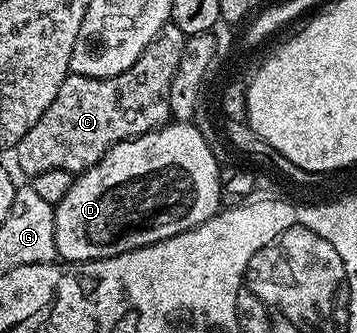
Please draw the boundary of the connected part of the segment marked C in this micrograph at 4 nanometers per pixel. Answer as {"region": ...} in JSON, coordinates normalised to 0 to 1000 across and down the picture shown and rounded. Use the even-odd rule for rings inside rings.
{"region":[[[473,63],[403,144],[392,180],[336,228],[249,234],[196,219],[168,252],[157,300],[134,312],[134,336],[50,423],[53,505],[76,529],[134,517],[134,505],[179,505],[216,529],[275,489],[325,429],[465,375],[479,363],[471,276],[482,276],[482,228],[493,228],[504,168],[515,168],[524,111]]]}

